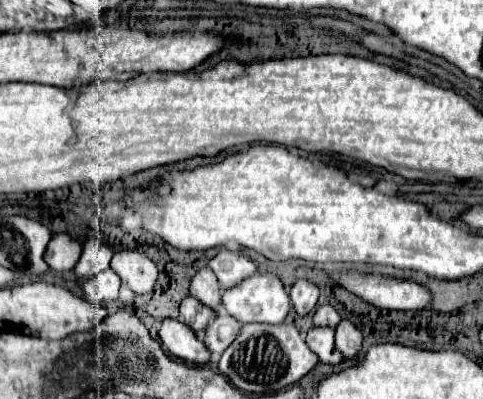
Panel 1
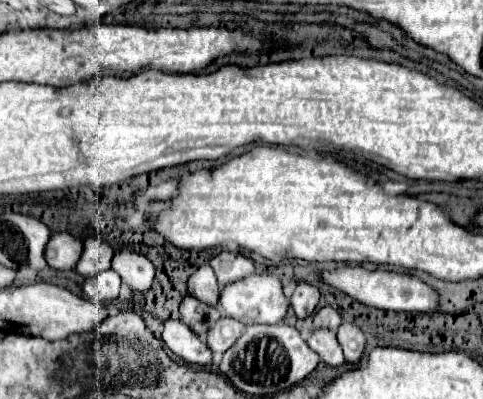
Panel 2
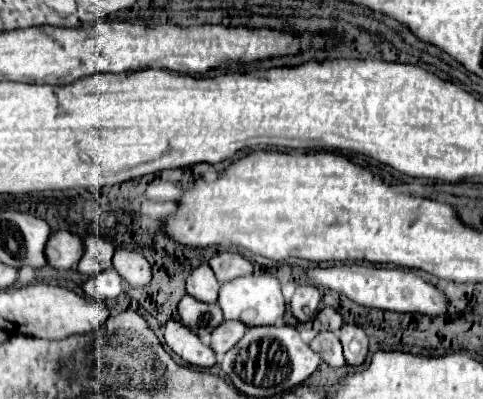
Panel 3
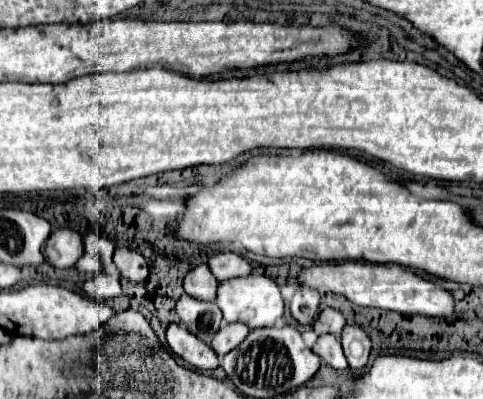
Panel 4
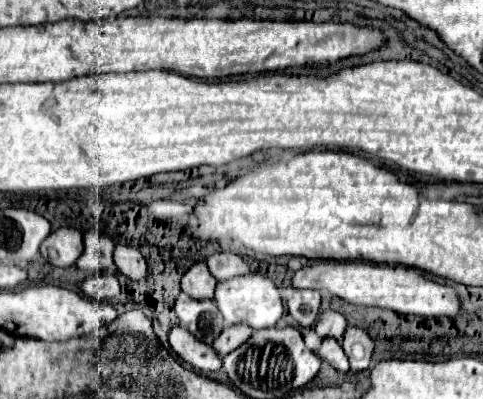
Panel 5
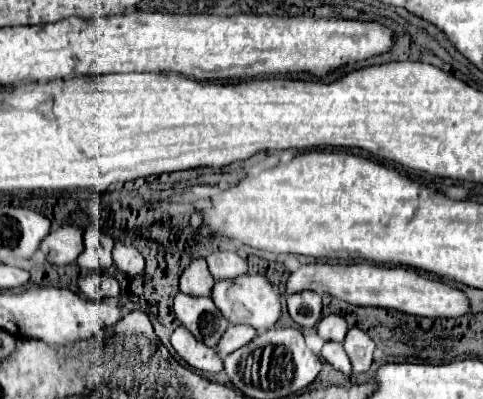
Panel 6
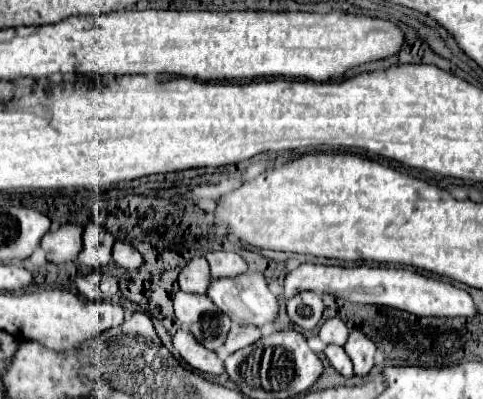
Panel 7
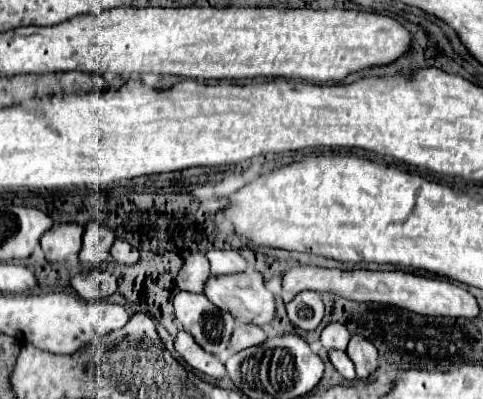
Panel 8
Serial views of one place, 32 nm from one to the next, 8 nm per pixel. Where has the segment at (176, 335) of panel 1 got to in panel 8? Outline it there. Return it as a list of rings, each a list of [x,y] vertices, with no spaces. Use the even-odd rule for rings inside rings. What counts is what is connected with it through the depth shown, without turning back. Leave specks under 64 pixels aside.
[[[178,332],[174,346],[176,346],[178,354],[180,354],[194,370],[198,370],[198,372],[202,372],[202,374],[208,374],[208,376],[212,376],[212,378],[216,378],[216,380],[222,380],[222,378],[226,376],[224,364],[222,364],[216,356],[208,354],[206,350],[202,350],[202,348],[196,344],[196,340],[194,340],[192,336],[188,336],[188,332]]]

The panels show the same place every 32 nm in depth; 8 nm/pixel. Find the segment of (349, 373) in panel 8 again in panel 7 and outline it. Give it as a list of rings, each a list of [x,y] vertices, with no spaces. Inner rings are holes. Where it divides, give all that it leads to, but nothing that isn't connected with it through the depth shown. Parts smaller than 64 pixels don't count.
[[[326,346],[326,358],[330,360],[330,364],[346,378],[352,378],[354,376],[354,370],[352,370],[352,362],[348,358],[348,354],[344,352],[344,348],[338,348],[338,346]]]

